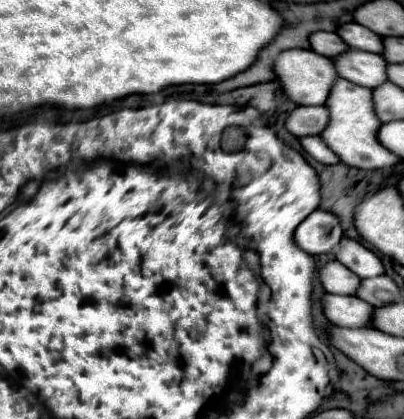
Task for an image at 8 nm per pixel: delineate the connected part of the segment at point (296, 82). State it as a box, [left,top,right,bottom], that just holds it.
[274,49,336,101]

